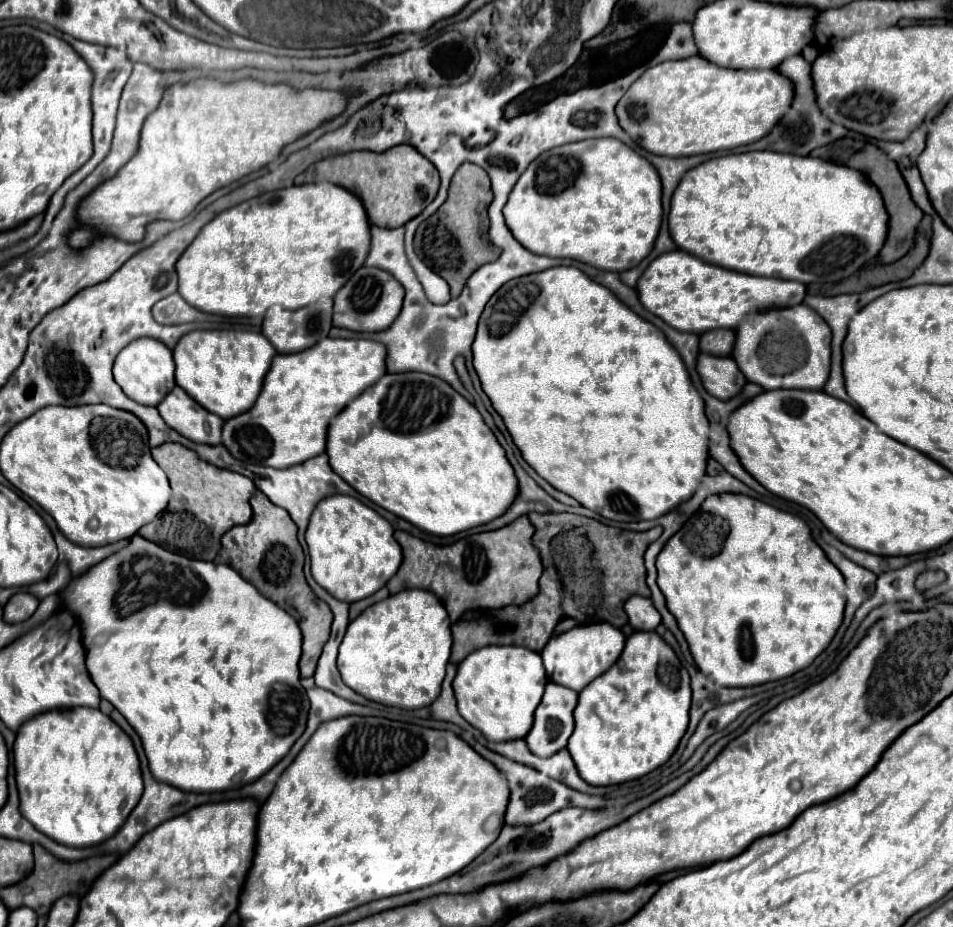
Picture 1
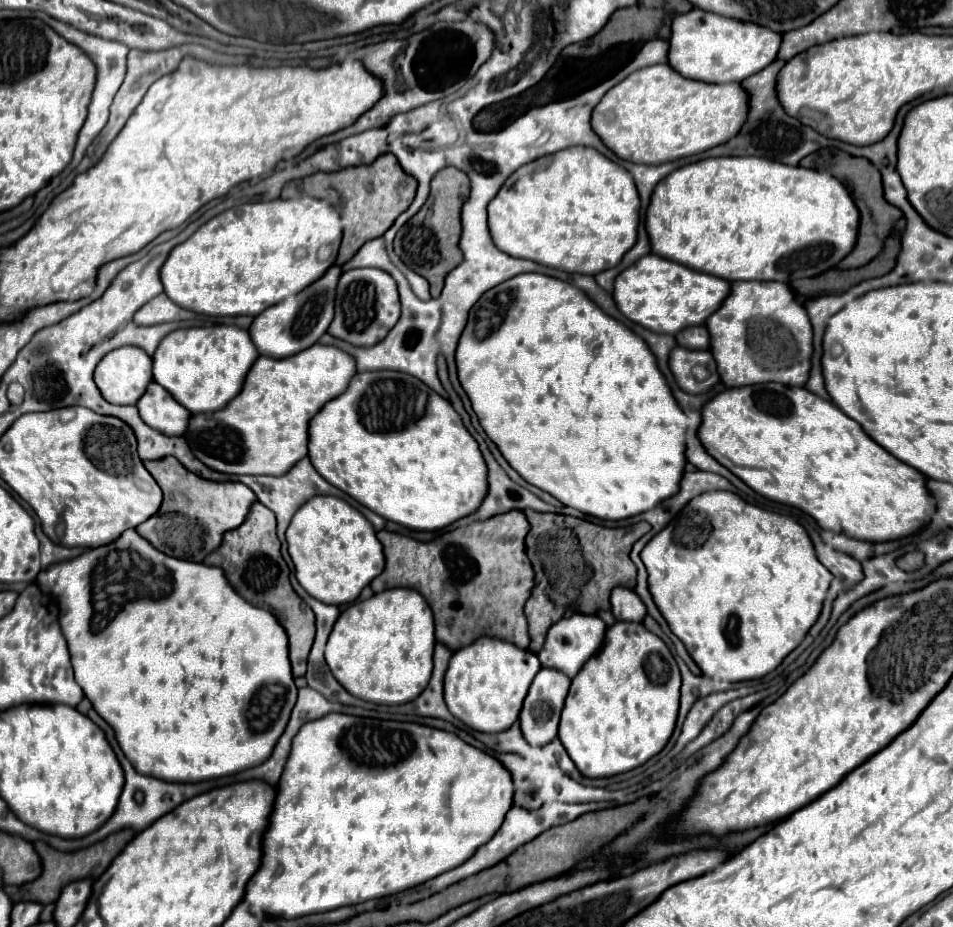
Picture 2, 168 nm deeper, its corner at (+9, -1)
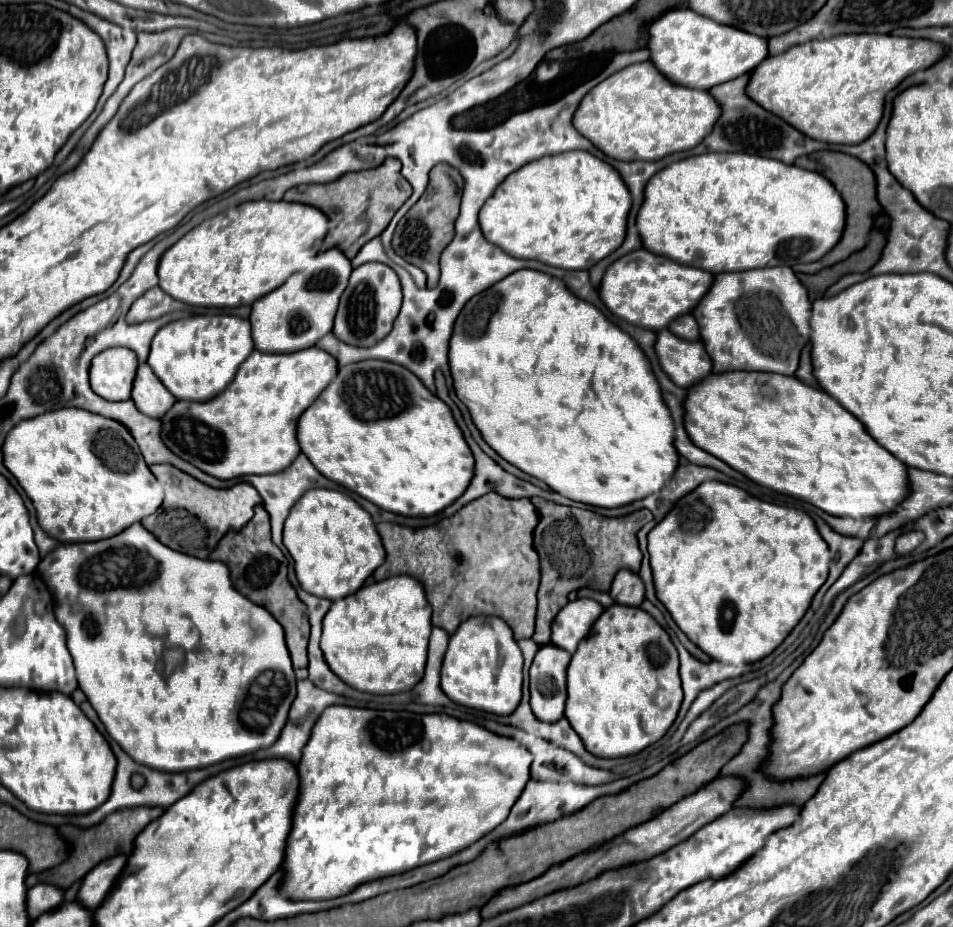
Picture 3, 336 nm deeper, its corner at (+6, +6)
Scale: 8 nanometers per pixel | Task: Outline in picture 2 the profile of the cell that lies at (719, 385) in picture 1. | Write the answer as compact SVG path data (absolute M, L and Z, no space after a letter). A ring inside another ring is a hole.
M677 346L671 352L669 366L677 384L683 386L683 390L687 390L689 394L705 394L721 380L713 354L709 350L683 350L681 346ZM695 366L705 366L709 376L705 380L699 380L693 374Z

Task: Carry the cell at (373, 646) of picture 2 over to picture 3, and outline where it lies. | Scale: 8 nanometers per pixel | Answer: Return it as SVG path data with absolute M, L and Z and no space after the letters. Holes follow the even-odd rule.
M396 575L334 601L322 623L320 649L330 671L358 691L378 695L408 691L424 675L430 615L422 583L410 575Z

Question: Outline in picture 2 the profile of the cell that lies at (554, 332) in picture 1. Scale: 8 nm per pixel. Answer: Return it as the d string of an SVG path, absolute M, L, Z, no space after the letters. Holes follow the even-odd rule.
M519 274L487 290L473 306L473 312L469 312L469 322L457 346L457 372L463 390L471 398L479 424L489 434L489 438L497 442L505 460L519 472L521 478L549 492L561 504L577 508L585 514L603 520L623 520L653 510L657 504L679 492L679 482L683 478L683 470L687 464L685 458L687 416L683 414L681 406L675 402L675 396L671 394L671 388L657 366L657 358L651 352L651 348L645 344L645 340L637 336L631 328L627 328L623 322L605 314L595 302L591 302L591 298L583 290L575 288L573 284L545 274Z

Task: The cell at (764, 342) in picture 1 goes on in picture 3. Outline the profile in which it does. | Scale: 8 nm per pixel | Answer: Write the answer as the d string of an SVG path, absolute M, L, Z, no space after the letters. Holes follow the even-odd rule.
M764 267L718 273L710 291L692 315L700 325L700 339L712 359L714 373L770 371L794 375L798 357L810 337L810 299L806 287L790 267Z

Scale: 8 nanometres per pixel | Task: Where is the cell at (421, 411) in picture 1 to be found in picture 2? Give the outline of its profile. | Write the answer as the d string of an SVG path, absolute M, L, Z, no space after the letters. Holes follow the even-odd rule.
M379 370L357 374L349 382L349 388L327 402L311 420L309 458L327 482L385 520L399 522L413 530L443 530L473 514L487 496L487 464L461 416L449 400L433 392L419 378L403 372Z

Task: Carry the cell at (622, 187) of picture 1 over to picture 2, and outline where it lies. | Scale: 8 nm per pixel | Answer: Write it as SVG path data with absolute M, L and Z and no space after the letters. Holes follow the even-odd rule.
M571 146L515 170L489 202L495 246L565 272L599 274L615 268L637 242L639 192L633 176L591 146Z

